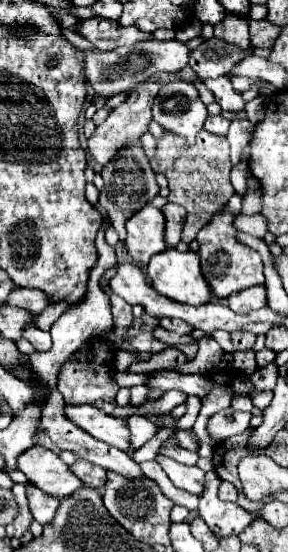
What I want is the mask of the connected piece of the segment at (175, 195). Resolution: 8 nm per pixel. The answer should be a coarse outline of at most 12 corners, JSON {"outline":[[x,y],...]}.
{"outline":[[165,131],[151,159],[191,243],[235,193],[229,141]]}

